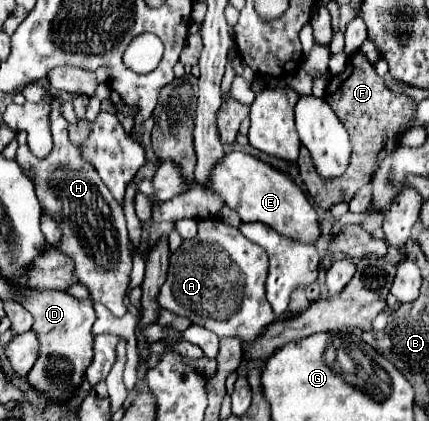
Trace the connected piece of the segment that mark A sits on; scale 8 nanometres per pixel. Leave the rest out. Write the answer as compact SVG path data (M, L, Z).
M217 217L205 219L199 223L199 233L193 239L183 241L179 251L171 255L169 275L161 287L161 307L175 315L187 317L193 325L211 329L219 337L237 337L241 341L255 343L255 339L263 335L265 327L277 319L265 299L267 263L265 251L261 251L261 247L255 243L249 243L249 239L245 239L239 229L225 225Z

